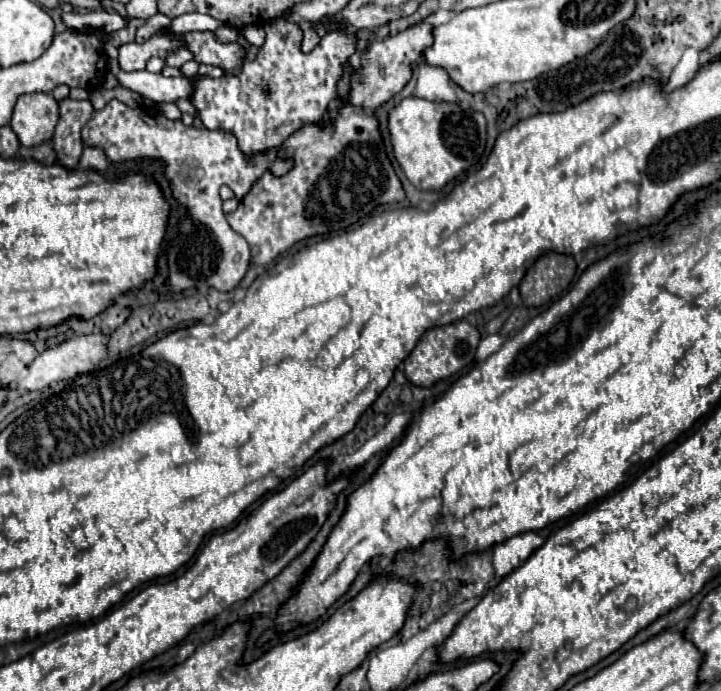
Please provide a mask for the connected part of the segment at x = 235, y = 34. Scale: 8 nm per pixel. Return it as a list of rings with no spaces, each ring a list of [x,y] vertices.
[[[221,26],[221,28],[215,30],[215,38],[223,44],[231,44],[231,42],[239,40],[239,30],[231,28],[231,26]]]

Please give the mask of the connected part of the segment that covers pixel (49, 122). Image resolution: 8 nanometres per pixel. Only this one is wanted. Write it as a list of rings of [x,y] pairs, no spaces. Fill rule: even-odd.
[[[33,92],[19,96],[11,128],[23,146],[39,146],[53,138],[59,120],[59,104],[51,94]]]

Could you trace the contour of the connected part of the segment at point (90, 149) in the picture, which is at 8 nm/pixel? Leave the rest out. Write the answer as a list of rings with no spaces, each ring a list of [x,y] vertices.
[[[85,146],[83,148],[83,154],[81,154],[81,160],[79,160],[79,166],[83,170],[99,170],[99,172],[105,172],[107,170],[107,156],[103,152],[103,148],[99,146]]]

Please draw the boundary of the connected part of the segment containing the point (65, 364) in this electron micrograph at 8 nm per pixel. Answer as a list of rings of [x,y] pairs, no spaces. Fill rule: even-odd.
[[[75,336],[67,342],[63,342],[61,346],[55,346],[55,348],[49,348],[45,352],[41,352],[25,370],[25,374],[13,384],[15,390],[41,390],[45,386],[49,386],[51,382],[61,382],[61,380],[71,380],[75,376],[81,376],[81,374],[87,374],[87,372],[93,372],[95,366],[107,356],[107,348],[105,348],[105,342],[103,342],[103,336]]]

